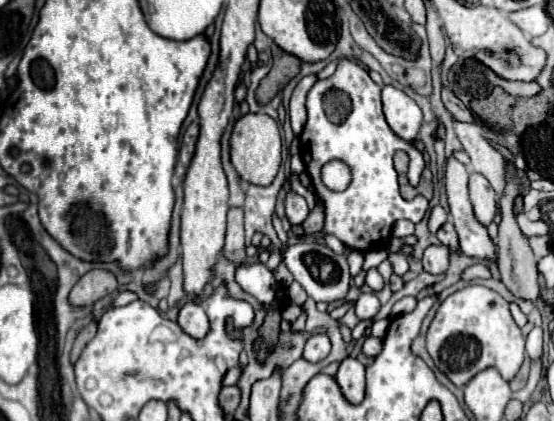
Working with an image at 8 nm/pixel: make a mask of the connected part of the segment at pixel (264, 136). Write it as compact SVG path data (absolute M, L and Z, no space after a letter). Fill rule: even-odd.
M246 113L234 123L230 137L230 157L238 175L254 185L270 185L280 167L280 149L282 139L276 121L266 113Z

